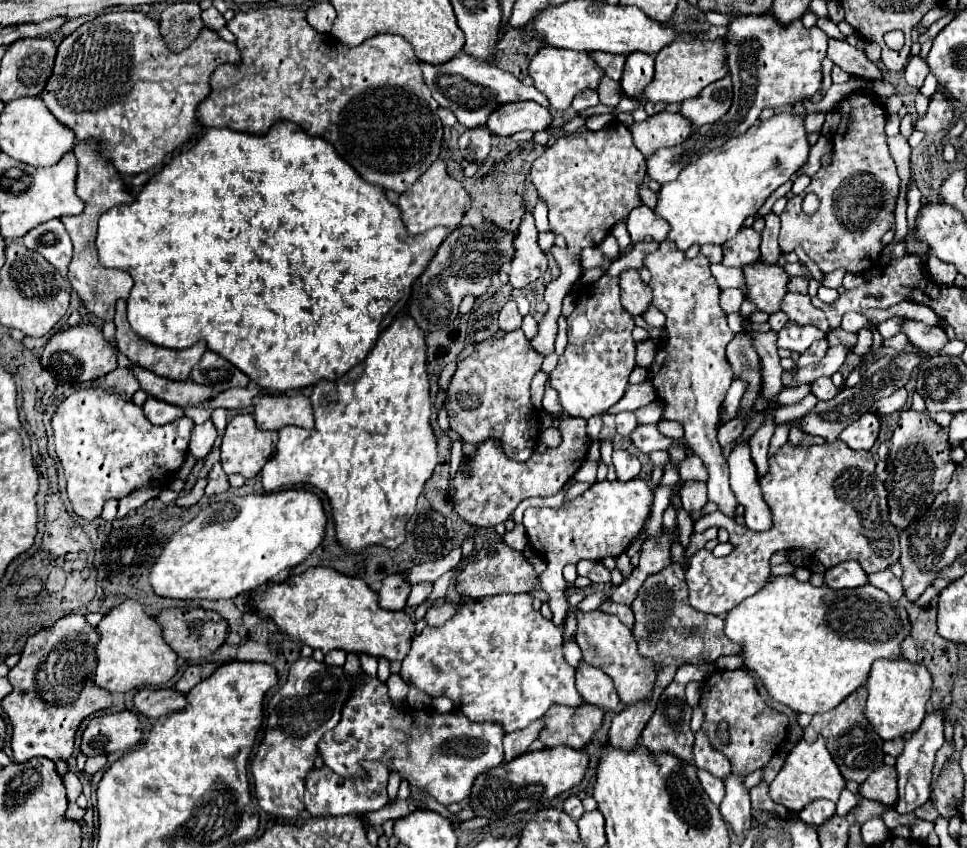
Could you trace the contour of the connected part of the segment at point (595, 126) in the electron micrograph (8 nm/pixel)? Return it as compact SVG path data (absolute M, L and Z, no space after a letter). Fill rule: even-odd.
M593 114L593 116L589 116L587 118L587 122L585 122L585 128L587 130L601 130L603 126L607 126L609 122L613 122L615 120L615 116L613 114Z

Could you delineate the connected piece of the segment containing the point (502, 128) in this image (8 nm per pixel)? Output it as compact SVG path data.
M511 102L501 104L487 118L487 128L497 136L513 136L521 130L541 132L551 126L551 114L547 108L535 102Z

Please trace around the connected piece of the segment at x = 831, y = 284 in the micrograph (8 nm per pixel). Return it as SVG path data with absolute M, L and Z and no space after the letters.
M835 270L835 272L831 272L831 274L825 274L823 286L825 286L825 288L839 288L845 274L847 274L847 270Z

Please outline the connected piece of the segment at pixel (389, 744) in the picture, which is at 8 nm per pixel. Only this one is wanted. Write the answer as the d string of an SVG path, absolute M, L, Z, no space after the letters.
M365 676L363 684L355 688L355 696L351 696L351 700L347 702L347 708L343 708L341 722L331 732L327 732L327 736L323 736L323 740L319 742L319 754L323 756L325 766L329 766L333 772L337 772L343 778L365 776L365 772L359 766L361 760L387 762L391 772L399 772L401 778L409 780L411 798L417 802L419 810L425 810L421 790L427 790L445 806L449 806L451 802L467 802L471 796L475 778L503 762L503 742L501 742L503 736L505 736L505 730L501 728L501 724L471 722L461 710L451 710L447 714L425 710L423 724L421 724L421 718L417 718L415 714L401 714L391 706L391 700L387 696L387 686L383 682L379 682L377 678Z

